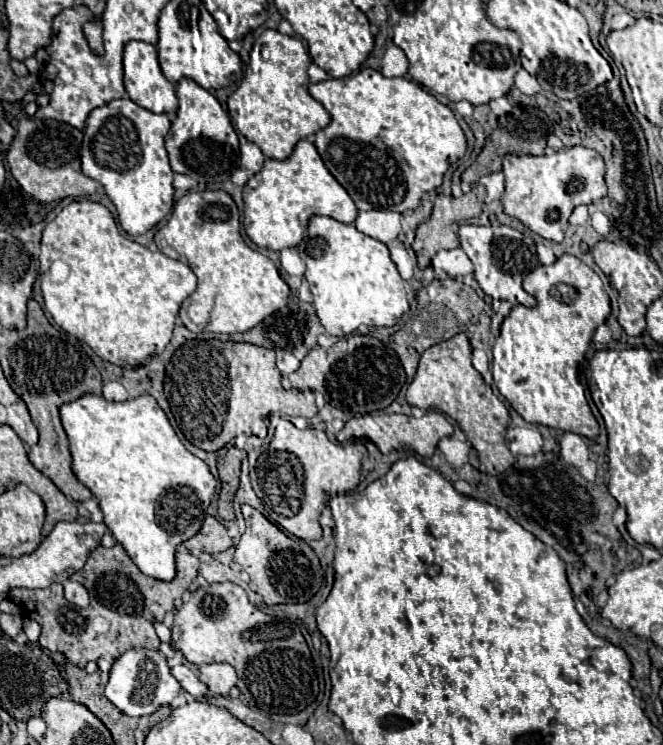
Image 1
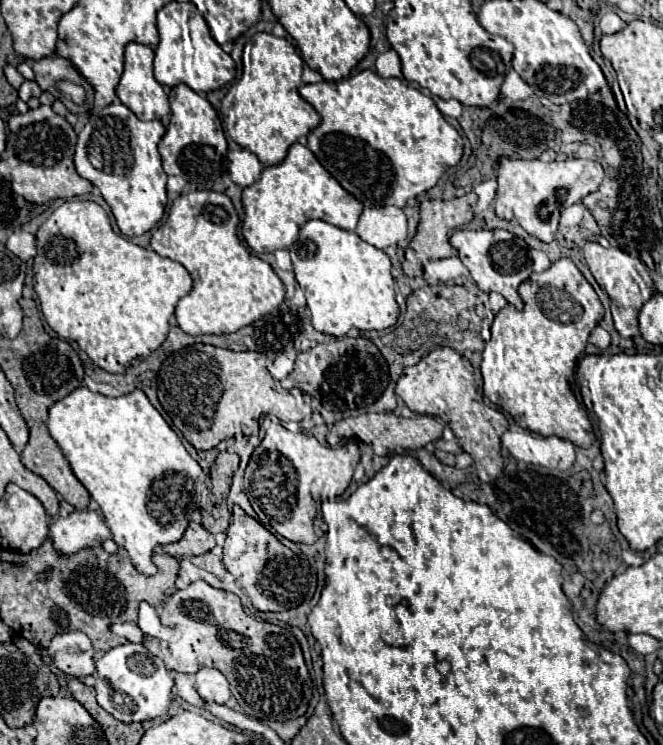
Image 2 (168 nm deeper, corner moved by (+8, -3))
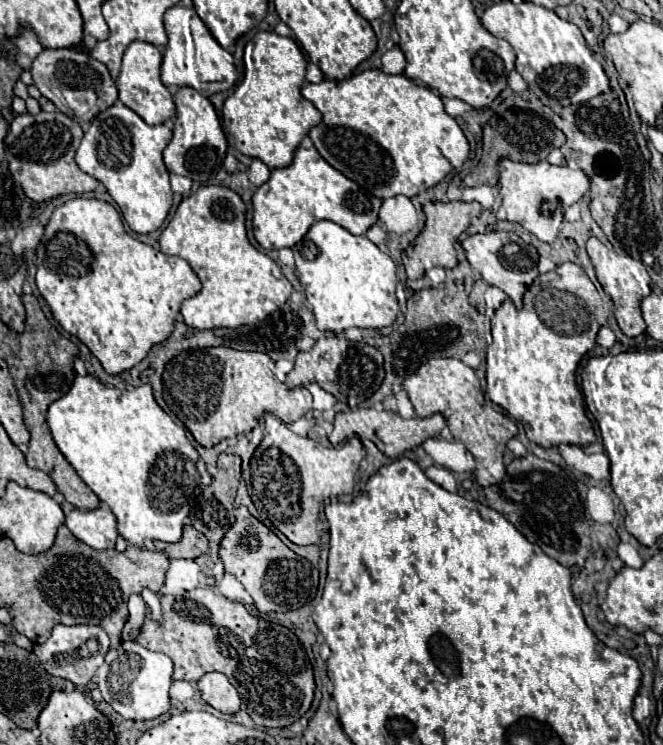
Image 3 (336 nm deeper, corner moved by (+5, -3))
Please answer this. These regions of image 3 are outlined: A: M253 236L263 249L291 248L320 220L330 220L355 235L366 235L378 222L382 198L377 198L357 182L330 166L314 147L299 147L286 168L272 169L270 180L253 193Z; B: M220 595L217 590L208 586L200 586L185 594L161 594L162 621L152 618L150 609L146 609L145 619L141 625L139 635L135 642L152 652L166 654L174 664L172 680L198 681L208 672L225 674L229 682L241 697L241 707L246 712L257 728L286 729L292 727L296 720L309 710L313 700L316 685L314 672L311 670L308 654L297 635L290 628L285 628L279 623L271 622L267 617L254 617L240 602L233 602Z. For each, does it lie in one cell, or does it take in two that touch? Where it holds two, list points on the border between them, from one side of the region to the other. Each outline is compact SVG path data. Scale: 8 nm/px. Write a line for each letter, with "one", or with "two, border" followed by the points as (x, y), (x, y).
A: one
B: one

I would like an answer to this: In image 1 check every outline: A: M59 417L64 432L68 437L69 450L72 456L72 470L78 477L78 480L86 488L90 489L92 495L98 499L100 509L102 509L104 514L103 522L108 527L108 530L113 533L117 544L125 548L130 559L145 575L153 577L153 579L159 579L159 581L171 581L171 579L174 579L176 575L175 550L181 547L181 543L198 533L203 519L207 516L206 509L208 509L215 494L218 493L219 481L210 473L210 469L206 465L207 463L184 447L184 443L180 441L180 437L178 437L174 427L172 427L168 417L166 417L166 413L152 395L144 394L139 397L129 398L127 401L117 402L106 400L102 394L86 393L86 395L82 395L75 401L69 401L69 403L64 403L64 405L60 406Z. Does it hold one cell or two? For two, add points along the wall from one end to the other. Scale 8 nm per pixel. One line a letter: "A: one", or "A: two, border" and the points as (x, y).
A: one

